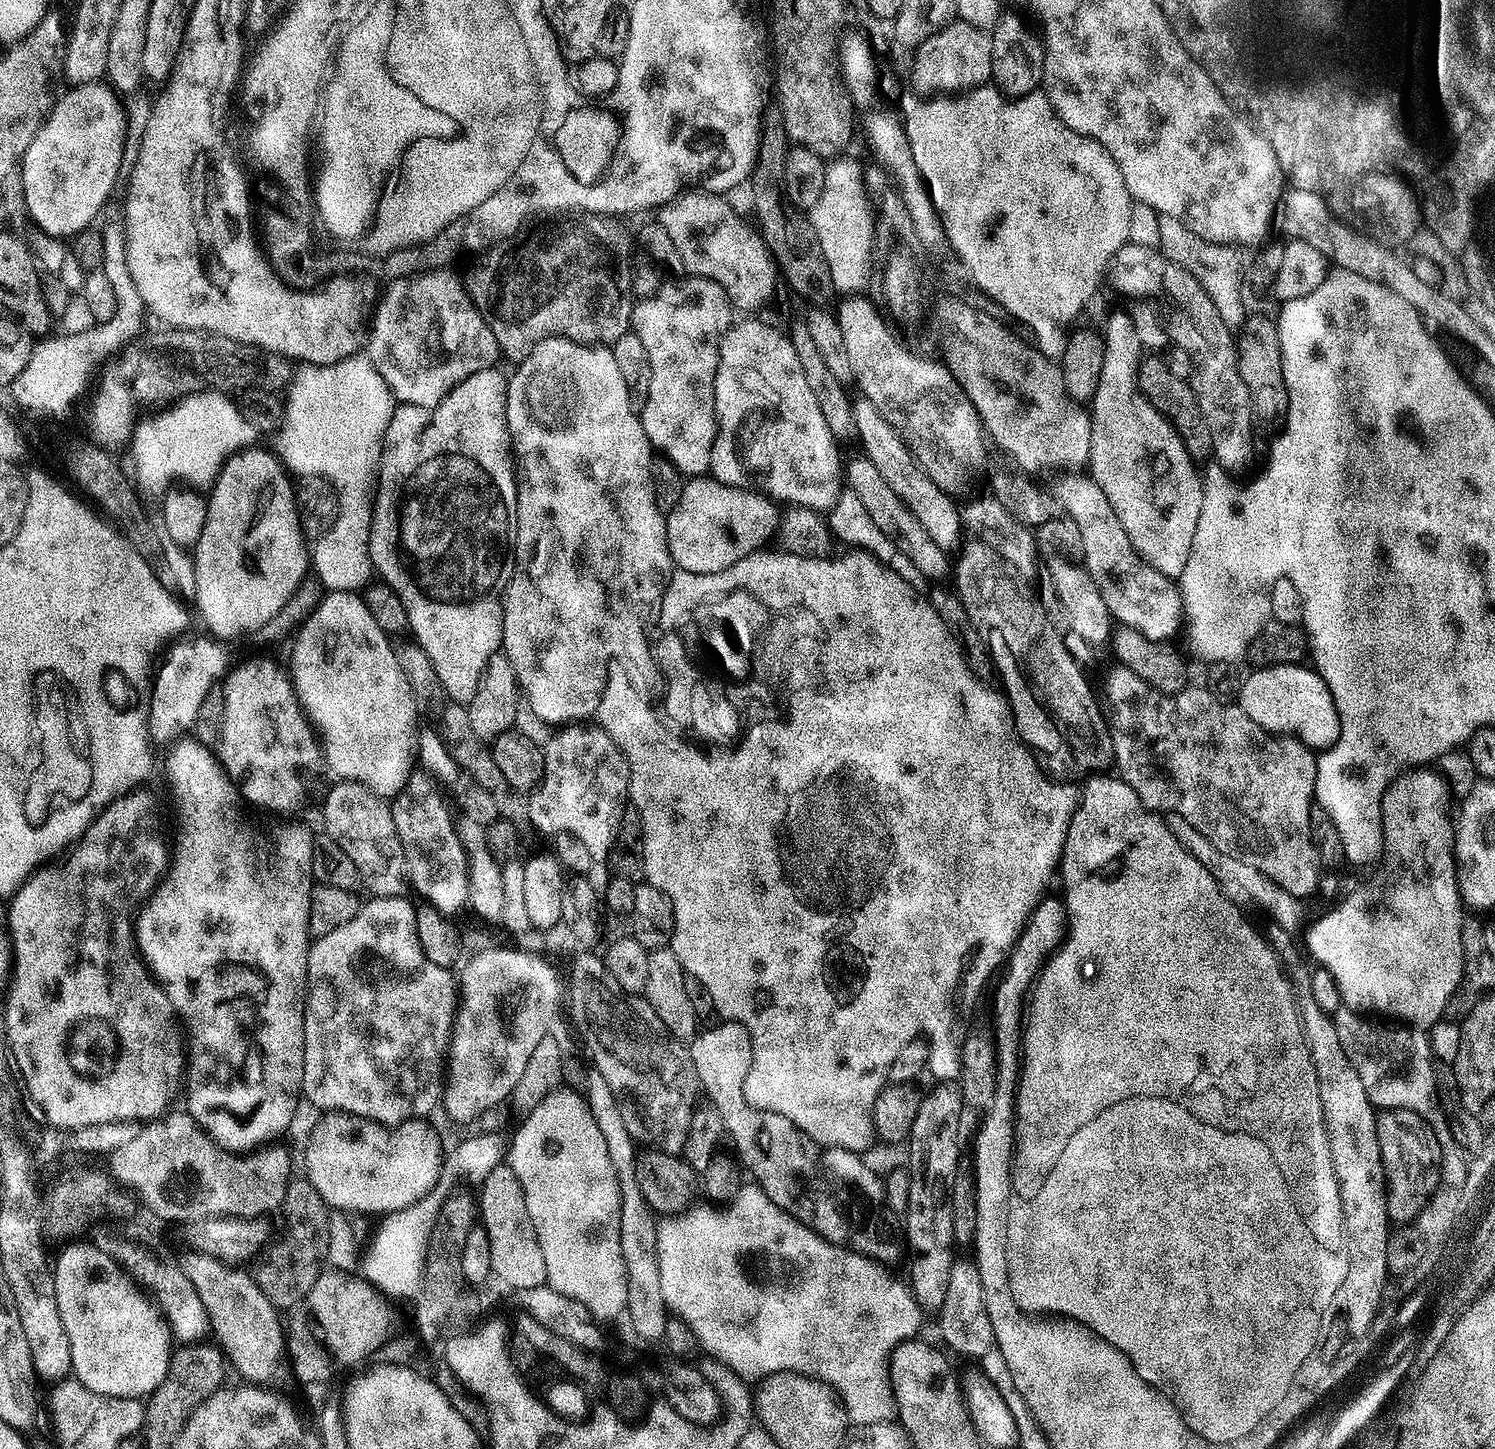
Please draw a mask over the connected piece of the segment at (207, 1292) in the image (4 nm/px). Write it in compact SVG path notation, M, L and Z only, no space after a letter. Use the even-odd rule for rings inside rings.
M201 1255L190 1267L188 1277L206 1306L208 1327L216 1335L215 1343L222 1349L227 1363L232 1364L252 1386L272 1386L275 1380L289 1375L286 1363L286 1328L280 1325L281 1313L258 1290L255 1279L240 1266L229 1266L212 1256Z

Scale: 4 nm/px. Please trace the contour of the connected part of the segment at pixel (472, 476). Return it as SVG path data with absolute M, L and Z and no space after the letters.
M493 366L466 378L441 404L435 404L432 408L400 404L393 411L392 421L384 435L384 448L380 451L380 466L372 506L372 537L368 544L375 575L383 583L389 584L394 594L402 598L402 606L406 606L408 628L416 635L413 636L415 643L419 644L426 658L430 658L446 694L450 694L454 702L465 706L474 698L478 682L488 669L492 655L501 651L504 642L504 606L501 600L504 588L516 569L516 470L506 418L508 380L498 369L499 367Z

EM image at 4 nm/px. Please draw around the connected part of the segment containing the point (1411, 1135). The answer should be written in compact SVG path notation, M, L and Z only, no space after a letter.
M1388 1108L1375 1117L1376 1141L1380 1151L1380 1166L1384 1170L1384 1183L1388 1196L1388 1215L1393 1221L1413 1221L1426 1201L1424 1183L1428 1171L1438 1160L1438 1145L1432 1137L1432 1129L1417 1112L1408 1108Z

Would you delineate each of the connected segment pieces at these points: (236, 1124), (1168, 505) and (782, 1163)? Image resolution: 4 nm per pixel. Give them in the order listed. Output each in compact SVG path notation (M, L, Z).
M197 738L184 739L177 739L168 748L173 747L164 760L164 776L168 779L172 800L176 803L176 824L180 827L180 833L176 836L176 845L174 843L171 845L170 863L160 883L152 889L146 903L135 917L136 946L144 963L148 966L148 971L156 977L157 984L168 995L172 1011L176 1013L186 1033L186 1084L188 1080L186 1111L188 1115L195 1118L197 1126L221 1148L228 1152L248 1154L261 1146L268 1146L279 1141L276 1139L291 1126L292 1119L296 1116L296 1096L298 1100L304 1083L304 999L310 947L308 919L310 918L310 894L314 887L314 881L306 866L312 863L314 836L300 824L272 824L268 828L268 833L259 832L244 817L244 812L240 809L241 789L237 781L226 771L217 753Z
M1116 312L1108 320L1108 332L1104 336L1104 353L1102 354L1102 370L1098 374L1098 386L1094 390L1090 401L1090 415L1092 417L1092 425L1090 426L1090 454L1086 465L1087 471L1092 477L1092 481L1099 486L1102 494L1106 496L1106 502L1110 504L1114 510L1114 514L1118 518L1118 522L1122 524L1122 530L1126 532L1132 548L1137 556L1141 556L1144 562L1151 566L1154 570L1158 570L1163 576L1169 578L1179 578L1182 570L1186 570L1186 558L1190 558L1190 546L1194 542L1194 530L1198 528L1198 514L1202 510L1202 498L1204 497L1204 489L1202 487L1201 473L1196 473L1196 468L1192 465L1194 460L1193 453L1188 451L1187 444L1184 443L1181 433L1175 427L1168 425L1169 417L1165 413L1159 412L1155 406L1147 398L1140 393L1140 362L1142 359L1142 345L1139 335L1132 325L1131 321Z
M720 1022L717 1028L709 1032L701 1031L696 1039L691 1041L690 1051L694 1066L697 1068L699 1087L703 1095L717 1108L721 1116L723 1131L732 1135L732 1144L736 1147L735 1155L739 1163L752 1171L755 1187L760 1188L782 1210L805 1224L807 1228L817 1232L824 1240L838 1244L842 1248L850 1248L869 1256L885 1266L892 1263L902 1252L902 1236L896 1233L894 1213L888 1209L884 1202L884 1181L870 1165L864 1161L863 1155L847 1152L841 1148L826 1148L814 1142L805 1132L798 1130L790 1118L782 1118L782 1114L763 1112L751 1108L744 1101L744 1073L752 1065L752 1044L748 1041L748 1031L740 1024Z

